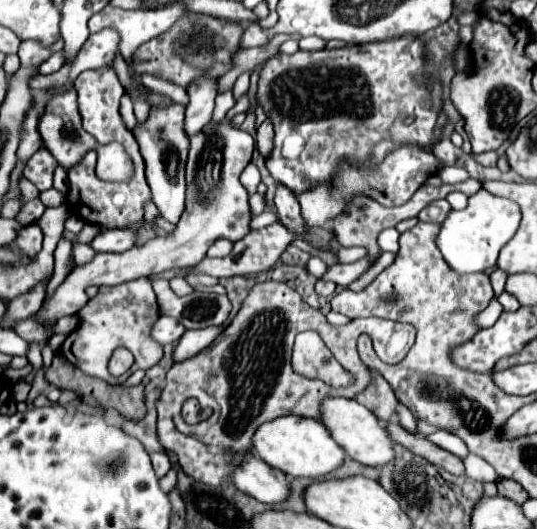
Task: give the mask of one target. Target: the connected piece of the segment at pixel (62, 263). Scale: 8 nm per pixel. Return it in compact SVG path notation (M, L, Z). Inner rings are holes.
M61 237L61 241L57 243L57 249L55 249L55 273L53 273L47 289L51 289L51 291L57 289L57 285L65 279L67 267L69 267L69 259L71 259L71 247L73 247L71 241Z

